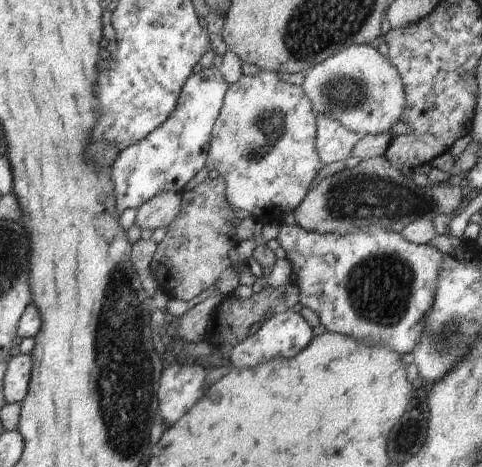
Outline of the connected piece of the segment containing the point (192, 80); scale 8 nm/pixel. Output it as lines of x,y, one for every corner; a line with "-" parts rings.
204,68
199,73
193,73
182,86
174,111
170,112
168,119
151,131
138,143
123,149
118,159
108,170
113,179
115,191
115,204
118,211
124,211
128,207
139,208
145,201
158,192
171,191
181,194
183,187
206,165
208,150
212,139
212,130
219,116
226,90
229,83
224,79
222,72
215,68

